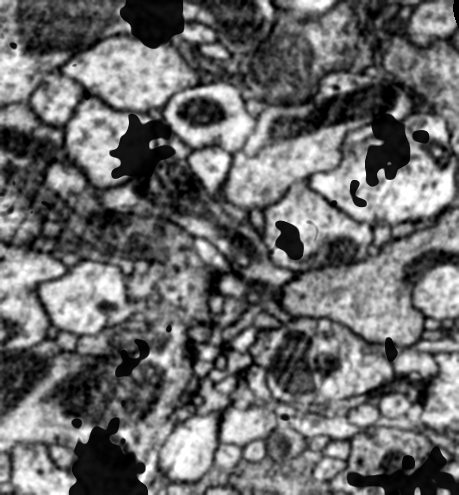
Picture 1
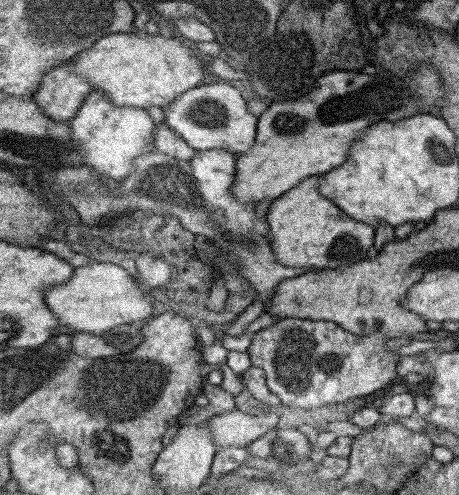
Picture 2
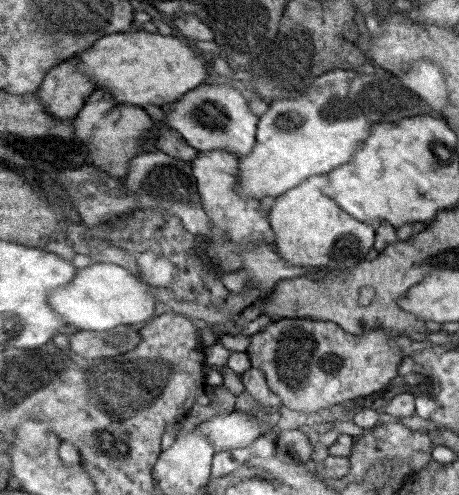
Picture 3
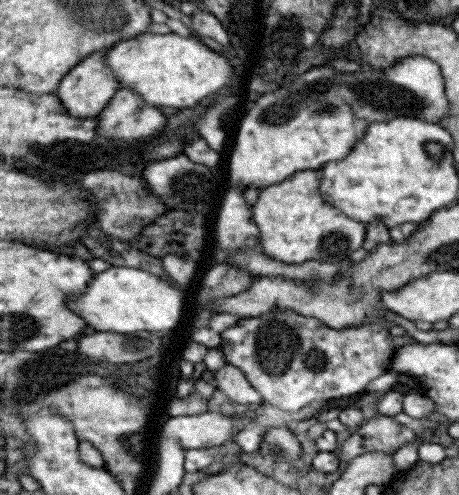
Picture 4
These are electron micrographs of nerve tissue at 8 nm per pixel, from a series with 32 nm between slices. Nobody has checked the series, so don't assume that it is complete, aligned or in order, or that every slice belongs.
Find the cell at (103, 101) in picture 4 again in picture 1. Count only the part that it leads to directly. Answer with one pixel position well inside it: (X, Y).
(55, 101)

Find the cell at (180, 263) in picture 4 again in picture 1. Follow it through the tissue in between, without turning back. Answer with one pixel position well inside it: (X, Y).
(146, 273)

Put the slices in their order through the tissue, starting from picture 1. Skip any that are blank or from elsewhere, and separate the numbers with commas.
1, 2, 3, 4

